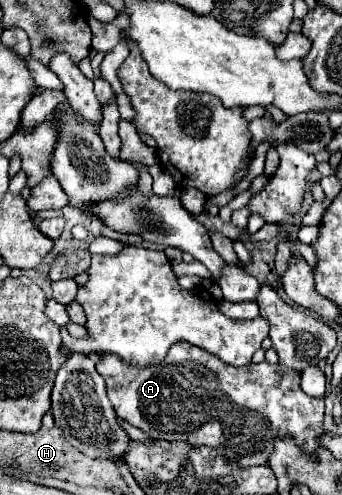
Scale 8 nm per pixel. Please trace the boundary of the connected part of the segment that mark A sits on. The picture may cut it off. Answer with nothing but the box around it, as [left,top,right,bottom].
[95,342,325,468]

